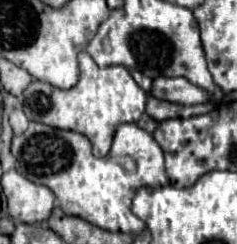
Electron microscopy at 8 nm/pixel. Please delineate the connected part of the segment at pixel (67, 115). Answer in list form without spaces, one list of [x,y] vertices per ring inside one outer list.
[[[87,52],[79,54],[79,70],[79,82],[69,90],[59,90],[47,82],[33,80],[23,92],[23,108],[29,120],[43,122],[59,130],[79,132],[89,138],[95,156],[107,156],[115,128],[125,122],[137,122],[145,112],[147,92],[131,78],[125,66],[99,68]]]

